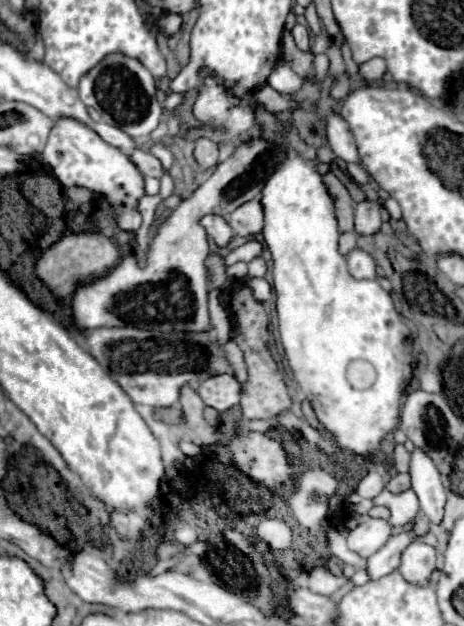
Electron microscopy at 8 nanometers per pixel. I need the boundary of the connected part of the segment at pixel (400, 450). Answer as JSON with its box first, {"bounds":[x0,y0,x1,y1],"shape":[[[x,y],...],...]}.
{"bounds":[393,445,409,471],"shape":[[[397,445],[397,447],[395,447],[395,451],[393,451],[393,461],[395,461],[395,465],[397,465],[399,471],[405,471],[405,465],[407,465],[407,461],[409,461],[409,453],[405,451],[403,445]]]}

